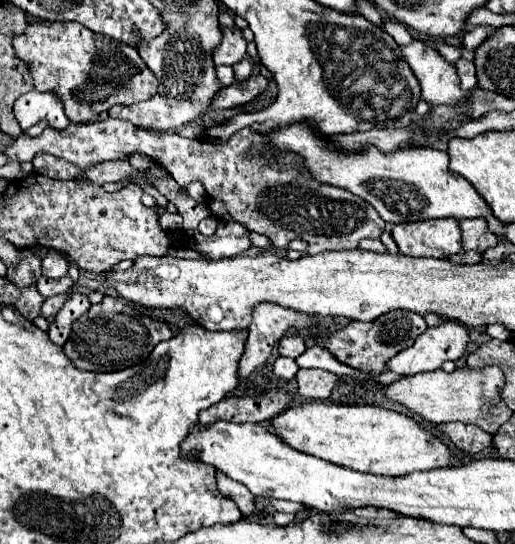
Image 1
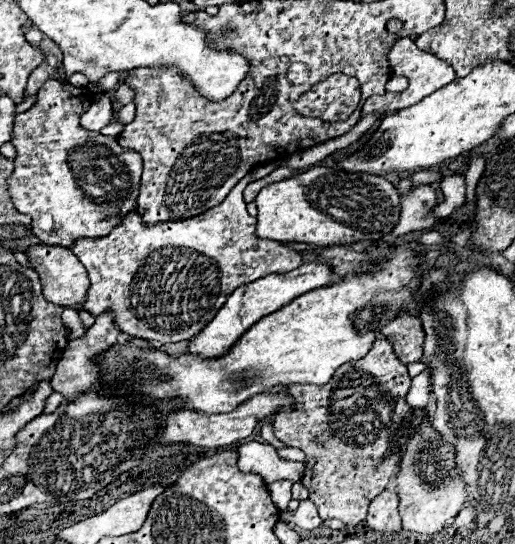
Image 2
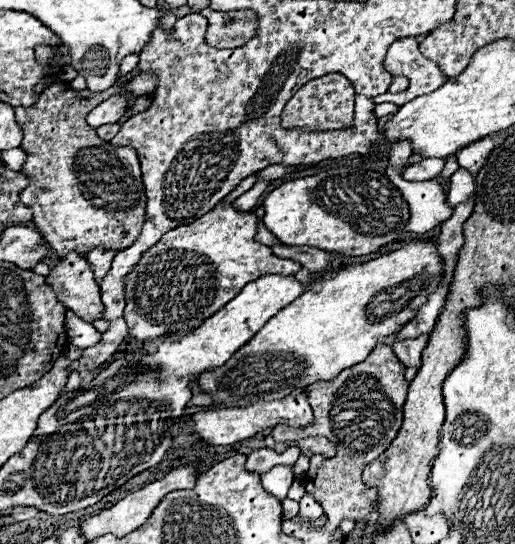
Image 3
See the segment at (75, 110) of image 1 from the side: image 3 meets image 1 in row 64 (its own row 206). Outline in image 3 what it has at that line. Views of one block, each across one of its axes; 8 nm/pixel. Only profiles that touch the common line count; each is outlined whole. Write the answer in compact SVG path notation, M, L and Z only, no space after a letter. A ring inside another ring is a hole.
M56 82L48 86L34 106L16 106L16 120L24 130L22 148L30 154L24 162L22 172L30 176L30 186L20 192L22 204L32 208L34 224L44 234L46 242L56 250L58 258L64 258L68 252L78 252L86 256L86 252L94 248L122 252L132 246L142 232L146 222L146 194L140 174L140 162L134 148L114 148L110 142L102 142L96 136L96 130L86 124L86 116L90 110L102 100L124 94L124 86L116 84L106 92L90 92L90 90L72 90L68 82Z

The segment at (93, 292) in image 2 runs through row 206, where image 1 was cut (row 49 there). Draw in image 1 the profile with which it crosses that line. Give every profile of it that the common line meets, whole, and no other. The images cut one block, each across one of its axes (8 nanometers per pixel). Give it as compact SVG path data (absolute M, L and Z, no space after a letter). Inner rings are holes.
M232 26L232 28L222 28L222 44L218 44L218 50L214 50L214 64L226 64L234 66L236 62L246 58L246 40L242 36L242 30Z

